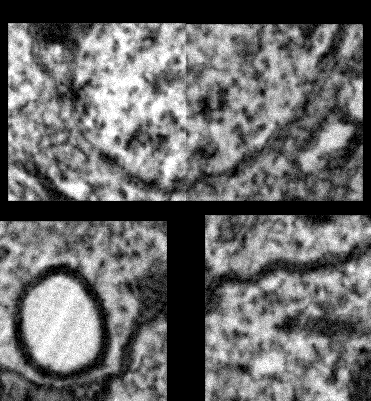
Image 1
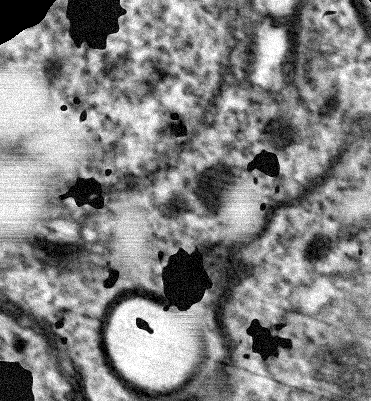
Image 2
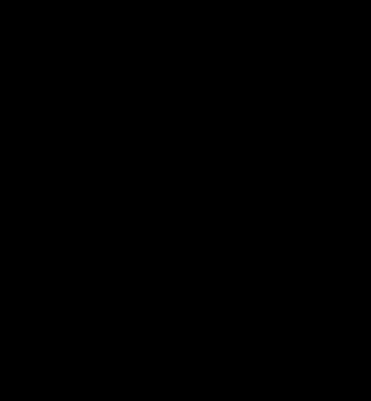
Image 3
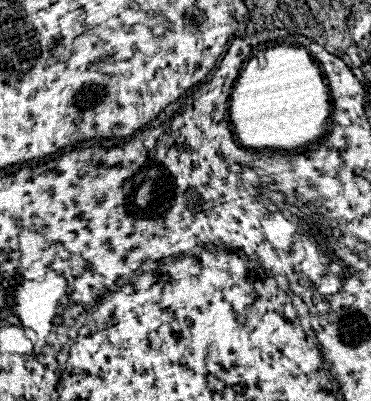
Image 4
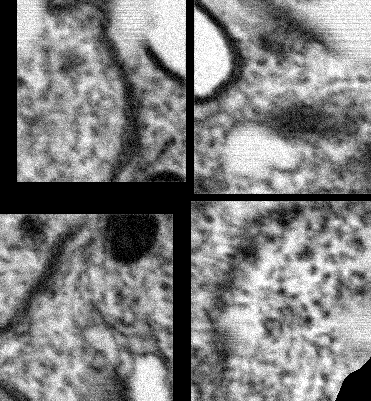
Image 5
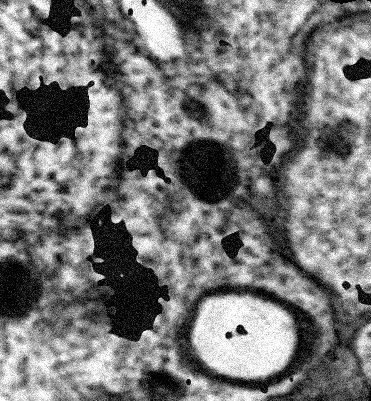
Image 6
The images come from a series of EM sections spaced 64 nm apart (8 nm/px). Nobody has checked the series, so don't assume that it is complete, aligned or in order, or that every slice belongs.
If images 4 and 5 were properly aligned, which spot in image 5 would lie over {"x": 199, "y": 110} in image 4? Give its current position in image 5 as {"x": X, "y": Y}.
{"x": 155, "y": 103}

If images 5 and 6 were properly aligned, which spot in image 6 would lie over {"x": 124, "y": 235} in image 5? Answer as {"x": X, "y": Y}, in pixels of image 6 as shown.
{"x": 208, "y": 166}

